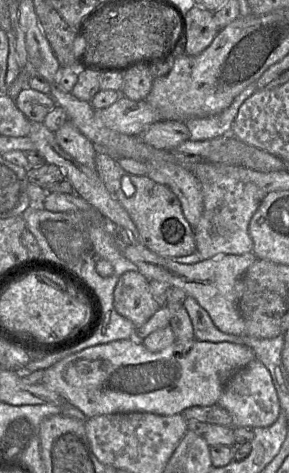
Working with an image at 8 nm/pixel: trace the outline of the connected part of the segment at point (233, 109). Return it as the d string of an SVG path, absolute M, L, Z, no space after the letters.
M257 81L245 88L222 112L185 120L189 130L189 140L206 140L231 132L232 123L241 104L257 91Z

